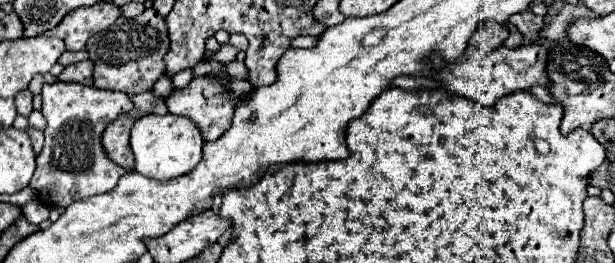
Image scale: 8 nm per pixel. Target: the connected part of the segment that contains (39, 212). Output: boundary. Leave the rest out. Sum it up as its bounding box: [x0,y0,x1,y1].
[22,199,49,225]

